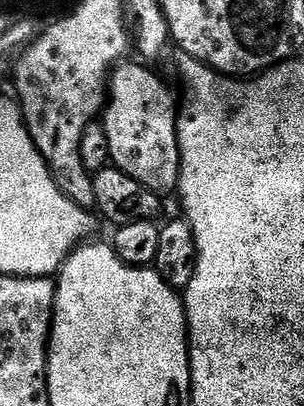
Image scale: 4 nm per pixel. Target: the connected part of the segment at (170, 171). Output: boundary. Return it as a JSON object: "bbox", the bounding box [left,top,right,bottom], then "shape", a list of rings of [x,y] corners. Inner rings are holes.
{"bbox":[101,60,180,196],"shape":[[[130,60],[115,67],[109,78],[109,97],[105,102],[105,113],[101,121],[109,136],[109,152],[114,169],[123,170],[133,180],[145,184],[154,194],[166,196],[179,184],[179,119],[180,111],[175,111],[175,98],[171,90],[151,70],[138,66]]]}

